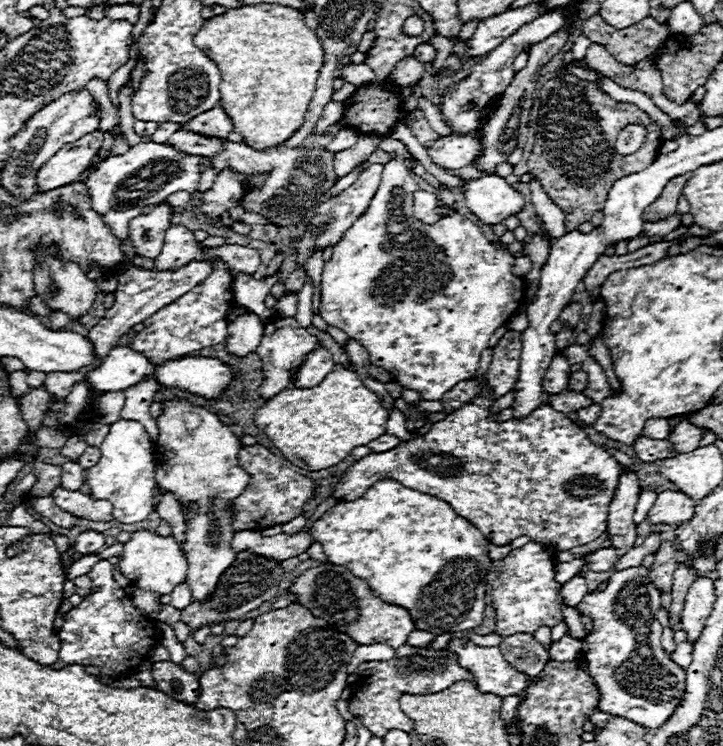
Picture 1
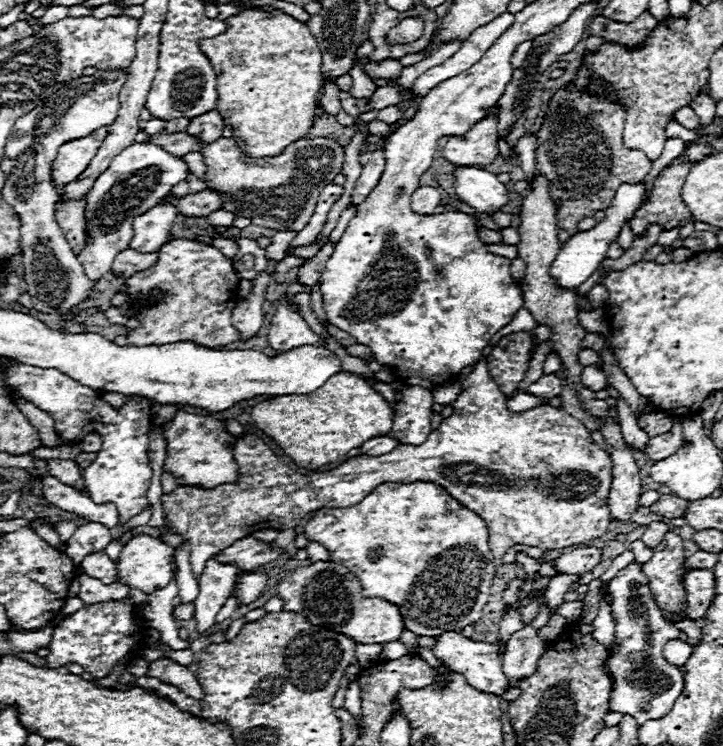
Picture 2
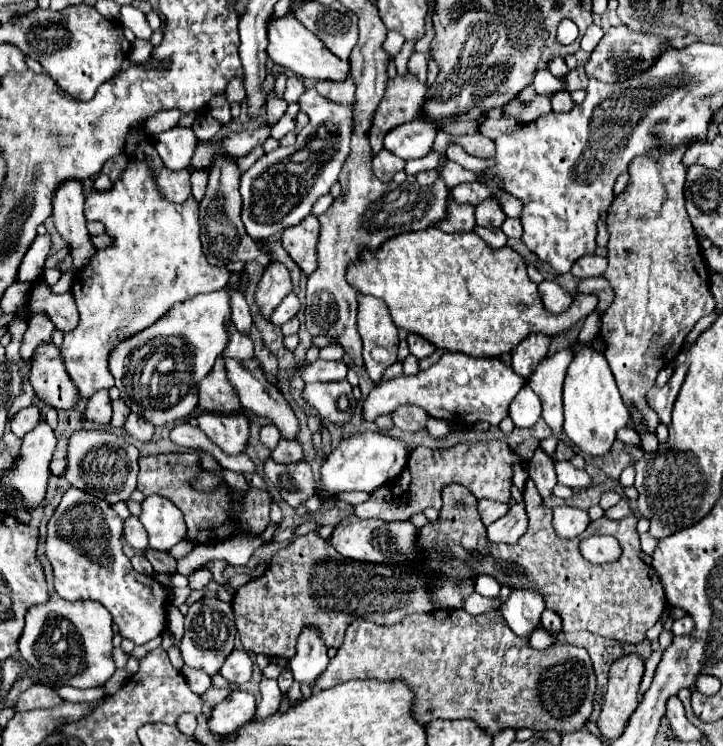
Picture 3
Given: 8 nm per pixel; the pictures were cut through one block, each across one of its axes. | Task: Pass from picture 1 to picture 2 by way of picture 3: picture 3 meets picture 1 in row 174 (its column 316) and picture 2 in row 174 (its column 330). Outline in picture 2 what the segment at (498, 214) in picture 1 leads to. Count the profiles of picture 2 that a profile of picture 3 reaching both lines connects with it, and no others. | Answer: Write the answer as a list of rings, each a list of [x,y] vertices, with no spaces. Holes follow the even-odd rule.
[[[456,166],[452,174],[458,200],[474,210],[492,214],[508,202],[508,190],[496,180],[496,174],[476,166]]]

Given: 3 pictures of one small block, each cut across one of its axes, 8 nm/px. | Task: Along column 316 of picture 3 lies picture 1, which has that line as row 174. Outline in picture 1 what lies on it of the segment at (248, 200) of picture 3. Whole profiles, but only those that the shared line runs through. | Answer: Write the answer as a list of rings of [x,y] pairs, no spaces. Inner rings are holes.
[[[140,142],[132,146],[126,154],[106,158],[100,164],[98,172],[90,174],[86,186],[90,192],[92,206],[98,214],[102,214],[104,224],[112,230],[112,234],[118,240],[126,240],[130,220],[134,216],[140,216],[144,206],[158,204],[158,200],[166,200],[170,194],[178,190],[186,190],[194,194],[198,190],[198,178],[200,178],[200,170],[196,156],[186,156],[182,152],[176,152],[168,144]]]

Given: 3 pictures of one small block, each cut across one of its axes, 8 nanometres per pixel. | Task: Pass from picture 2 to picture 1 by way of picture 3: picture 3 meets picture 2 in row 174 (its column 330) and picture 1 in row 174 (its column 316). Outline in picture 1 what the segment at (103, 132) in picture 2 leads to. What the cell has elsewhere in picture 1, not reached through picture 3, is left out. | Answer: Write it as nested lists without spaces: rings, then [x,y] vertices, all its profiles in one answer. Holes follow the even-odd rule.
[[[94,130],[80,140],[66,144],[60,152],[56,152],[40,170],[38,170],[38,186],[42,192],[72,184],[78,176],[90,166],[90,160],[100,152],[104,140],[102,130]]]

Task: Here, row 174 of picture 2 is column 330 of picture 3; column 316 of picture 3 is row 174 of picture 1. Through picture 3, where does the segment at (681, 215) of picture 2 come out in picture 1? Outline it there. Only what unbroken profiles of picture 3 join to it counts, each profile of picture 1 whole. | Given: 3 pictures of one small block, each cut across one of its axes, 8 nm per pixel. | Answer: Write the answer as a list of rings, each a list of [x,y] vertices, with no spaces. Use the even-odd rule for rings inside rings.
[[[680,174],[674,180],[670,180],[664,186],[662,194],[658,196],[658,200],[654,200],[654,204],[650,204],[642,212],[642,220],[646,220],[646,222],[658,222],[658,220],[664,220],[664,218],[672,216],[676,212],[682,188],[684,188],[684,184],[686,184],[688,178],[690,178],[690,174]]]

